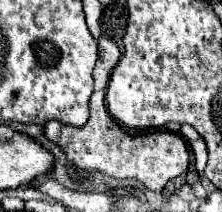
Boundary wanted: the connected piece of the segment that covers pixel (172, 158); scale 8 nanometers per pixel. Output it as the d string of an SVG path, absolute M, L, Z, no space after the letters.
M102 34L98 40L98 62L94 68L94 94L90 100L90 120L86 126L82 128L74 128L74 126L66 126L61 122L51 120L46 122L44 134L46 138L50 138L52 142L56 142L62 152L68 158L68 176L72 180L78 180L78 172L84 174L92 174L92 172L102 172L106 176L112 178L132 178L138 180L140 184L144 184L148 190L152 192L162 192L164 186L180 176L186 174L188 164L190 164L190 154L188 148L182 140L180 134L168 132L166 129L157 129L153 132L143 132L140 134L128 134L124 132L122 126L116 124L116 120L108 114L106 110L106 88L112 76L114 66L120 60L120 50L116 46L116 42Z

